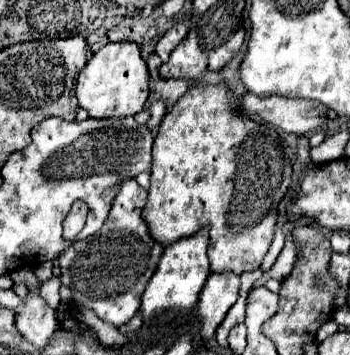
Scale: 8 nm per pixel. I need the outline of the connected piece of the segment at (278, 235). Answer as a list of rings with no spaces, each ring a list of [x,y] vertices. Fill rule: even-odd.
[[[282,226],[277,227],[274,235],[274,243],[272,243],[272,247],[270,247],[270,251],[268,251],[268,255],[264,257],[264,263],[262,263],[262,271],[268,271],[270,267],[272,267],[272,263],[276,261],[276,257],[278,257],[278,253],[282,251],[285,244],[285,236],[283,233]]]

